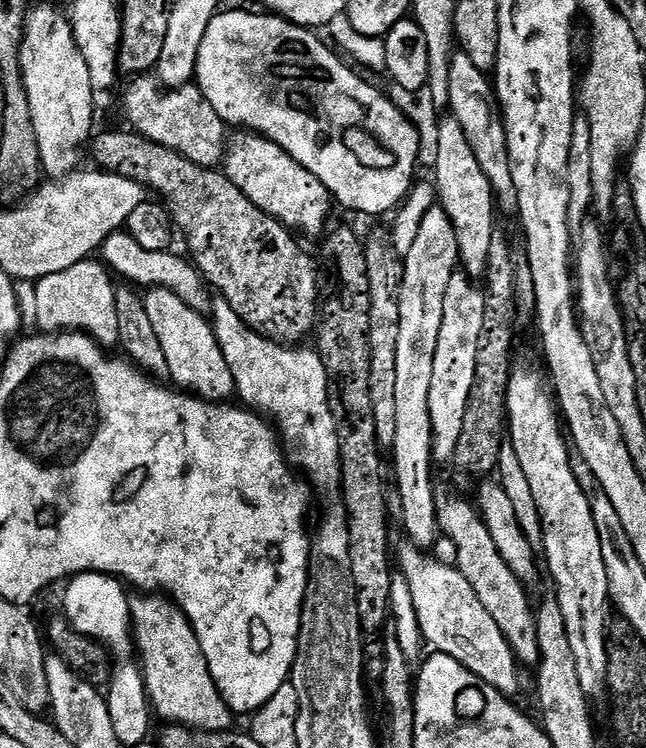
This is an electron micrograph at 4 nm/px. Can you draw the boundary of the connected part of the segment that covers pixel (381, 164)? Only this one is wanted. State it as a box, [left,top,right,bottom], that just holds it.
[194,10,419,216]

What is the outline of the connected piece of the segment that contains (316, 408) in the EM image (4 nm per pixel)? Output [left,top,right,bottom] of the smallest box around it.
[210,298,344,501]

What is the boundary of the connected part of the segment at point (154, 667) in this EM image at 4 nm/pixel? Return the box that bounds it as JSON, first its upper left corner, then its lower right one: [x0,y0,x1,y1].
[131,594,234,732]

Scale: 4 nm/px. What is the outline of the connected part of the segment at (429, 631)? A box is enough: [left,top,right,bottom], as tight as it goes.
[398,542,520,697]

